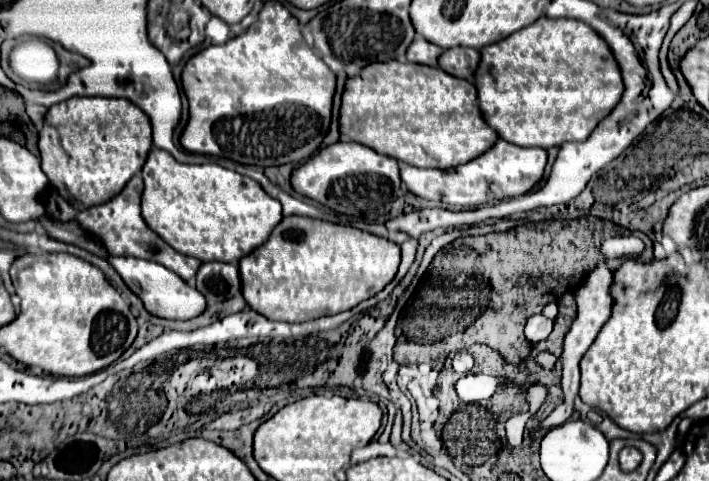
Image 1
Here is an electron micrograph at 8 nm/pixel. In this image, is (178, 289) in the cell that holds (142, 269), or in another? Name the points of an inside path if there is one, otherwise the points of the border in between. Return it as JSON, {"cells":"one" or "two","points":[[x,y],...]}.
{"cells":"one","points":[[162,276]]}

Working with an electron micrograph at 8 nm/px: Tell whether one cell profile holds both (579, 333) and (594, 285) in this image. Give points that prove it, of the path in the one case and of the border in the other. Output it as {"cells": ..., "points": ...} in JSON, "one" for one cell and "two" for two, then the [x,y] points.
{"cells":"one","points":[[585,310]]}

